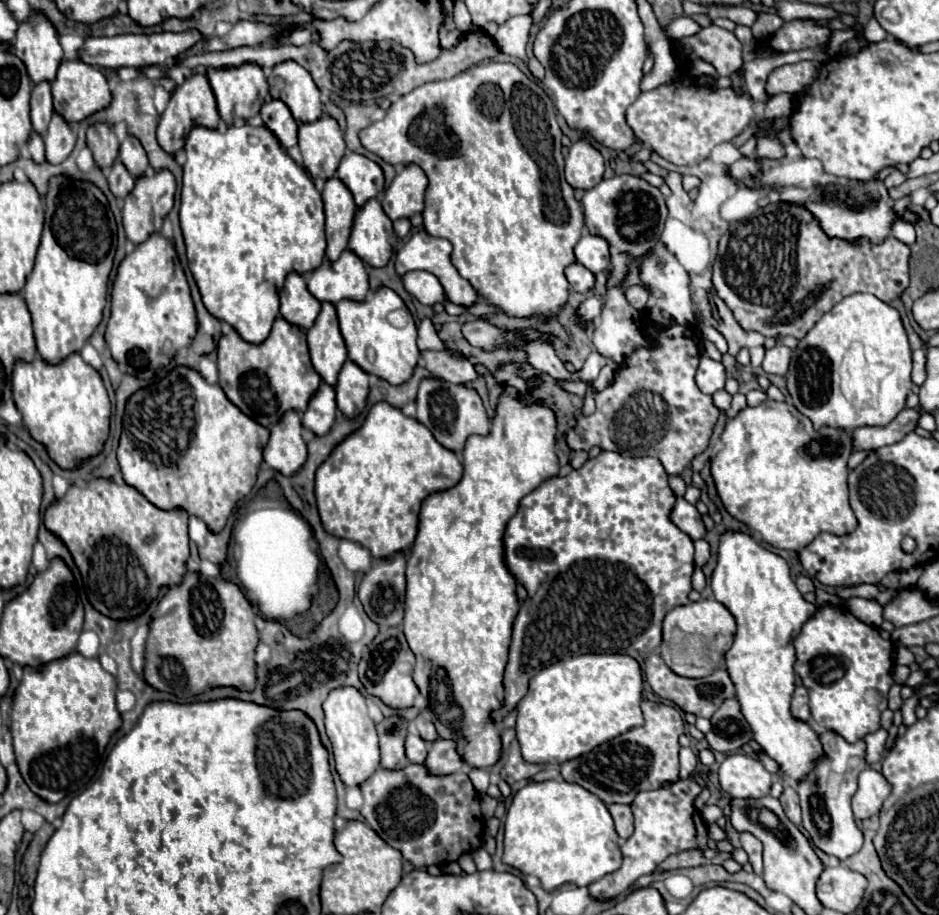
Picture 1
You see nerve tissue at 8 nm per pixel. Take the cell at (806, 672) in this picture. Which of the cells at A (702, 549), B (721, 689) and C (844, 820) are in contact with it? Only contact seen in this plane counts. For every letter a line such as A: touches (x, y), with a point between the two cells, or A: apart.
A: apart
B: apart
C: touches (843, 737)

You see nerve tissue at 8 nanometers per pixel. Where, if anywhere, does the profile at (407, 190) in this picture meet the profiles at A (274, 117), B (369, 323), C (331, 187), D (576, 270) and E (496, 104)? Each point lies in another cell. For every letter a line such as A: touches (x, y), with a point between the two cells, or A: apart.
A: apart
B: apart
C: apart
D: apart
E: touches (425, 176)

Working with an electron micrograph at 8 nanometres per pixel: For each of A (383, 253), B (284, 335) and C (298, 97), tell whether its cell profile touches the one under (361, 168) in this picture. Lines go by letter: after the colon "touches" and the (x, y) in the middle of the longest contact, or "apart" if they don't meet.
A: touches (367, 201)
B: apart
C: apart

